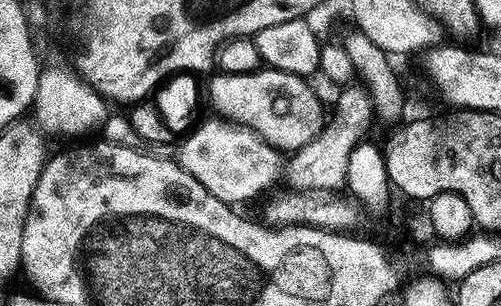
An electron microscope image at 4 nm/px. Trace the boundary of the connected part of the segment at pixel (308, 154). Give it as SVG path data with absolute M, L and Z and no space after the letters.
M349 85L339 92L336 112L331 112L319 137L291 156L286 167L286 183L296 193L340 193L347 184L347 170L354 165L352 154L374 124L374 108L367 90L360 85Z

